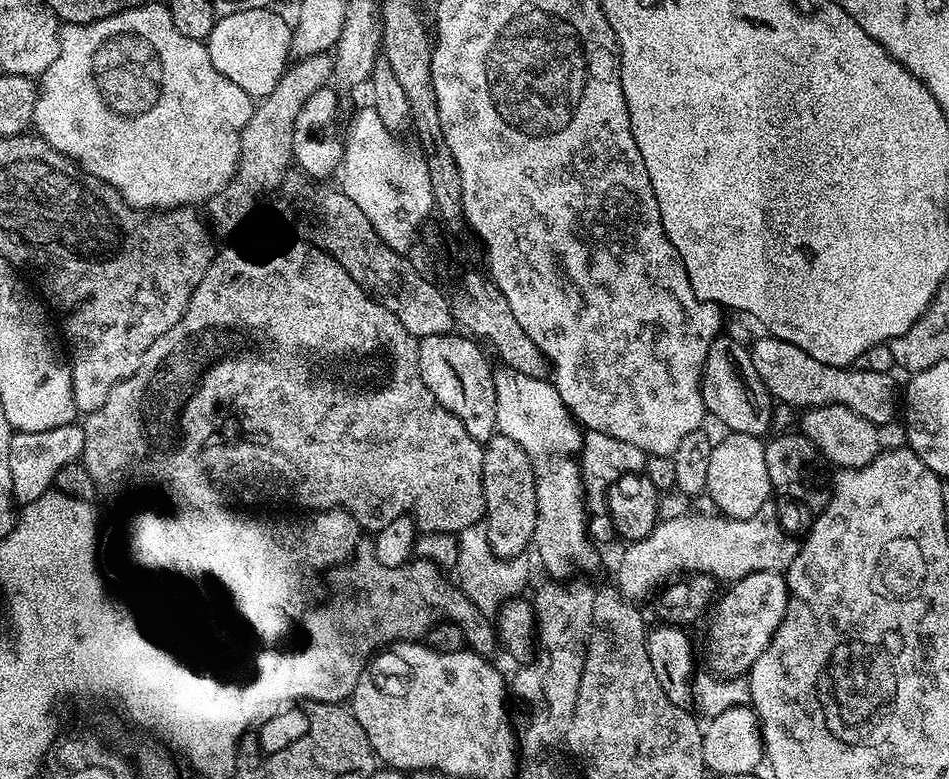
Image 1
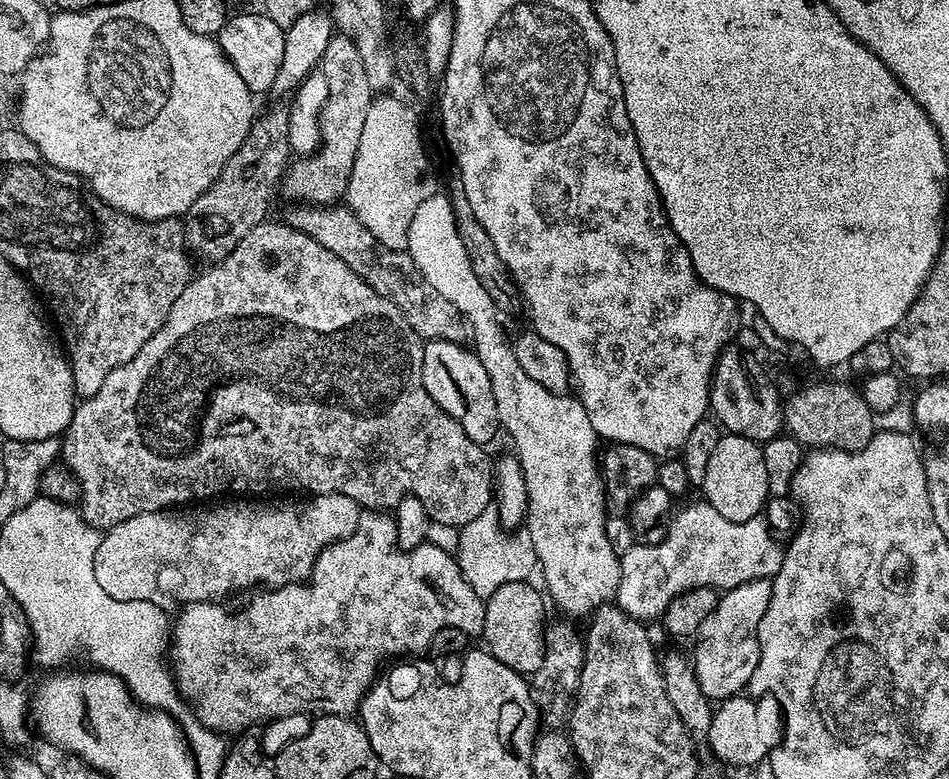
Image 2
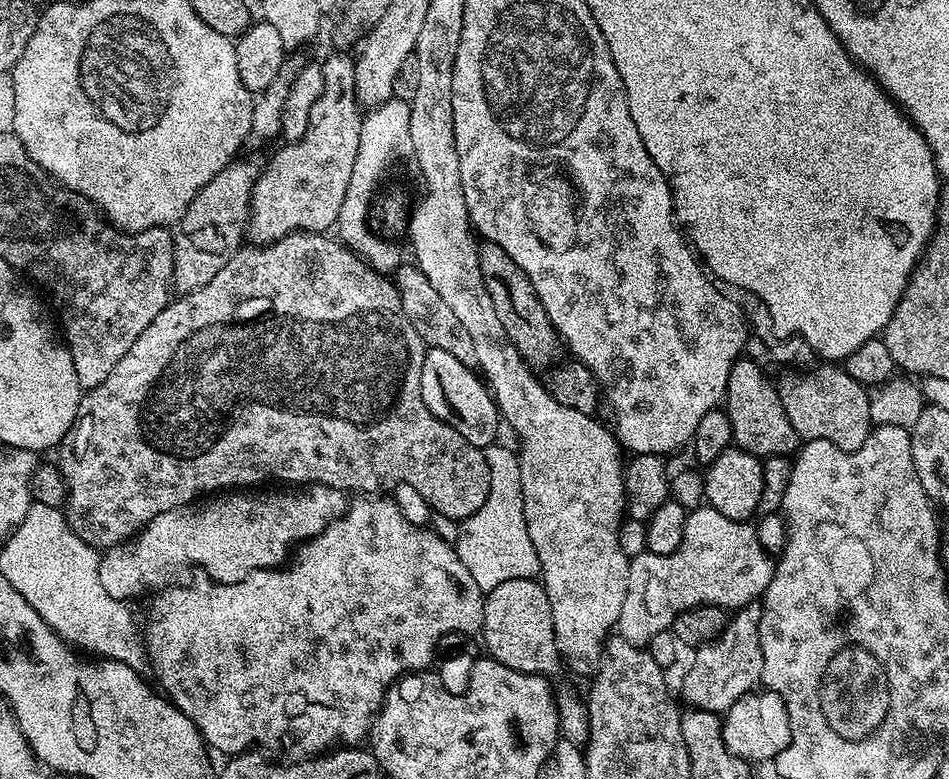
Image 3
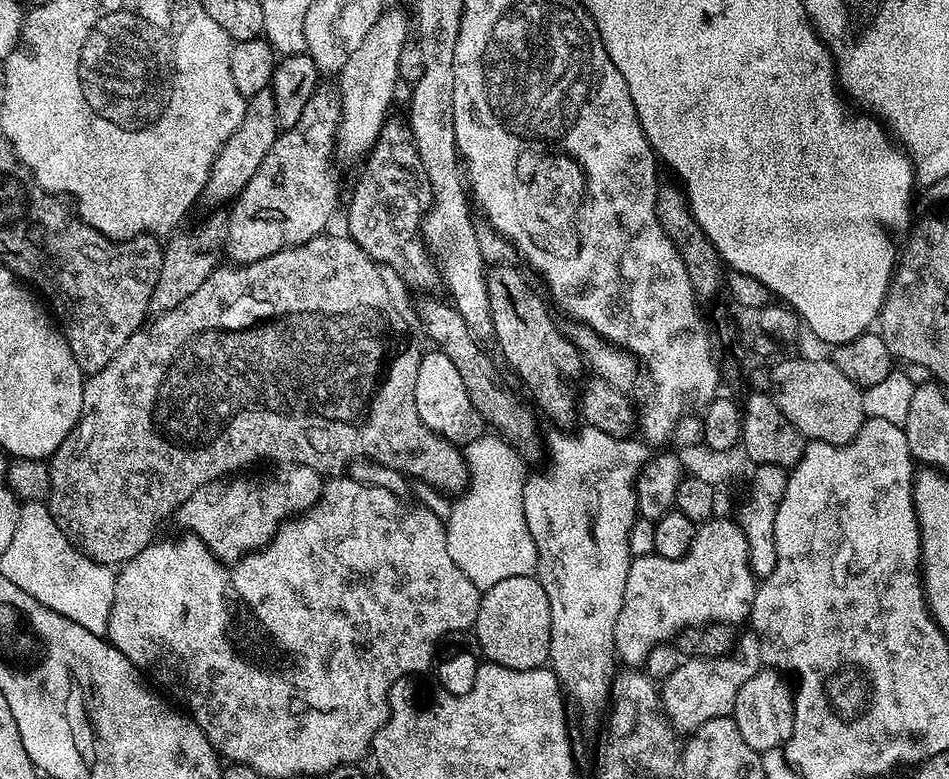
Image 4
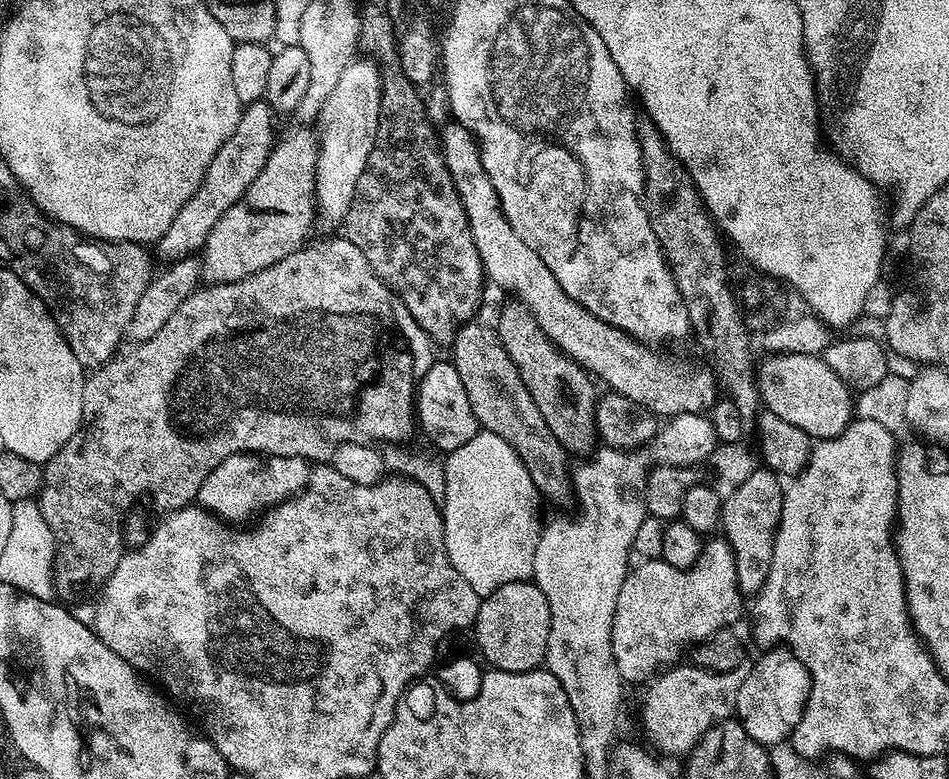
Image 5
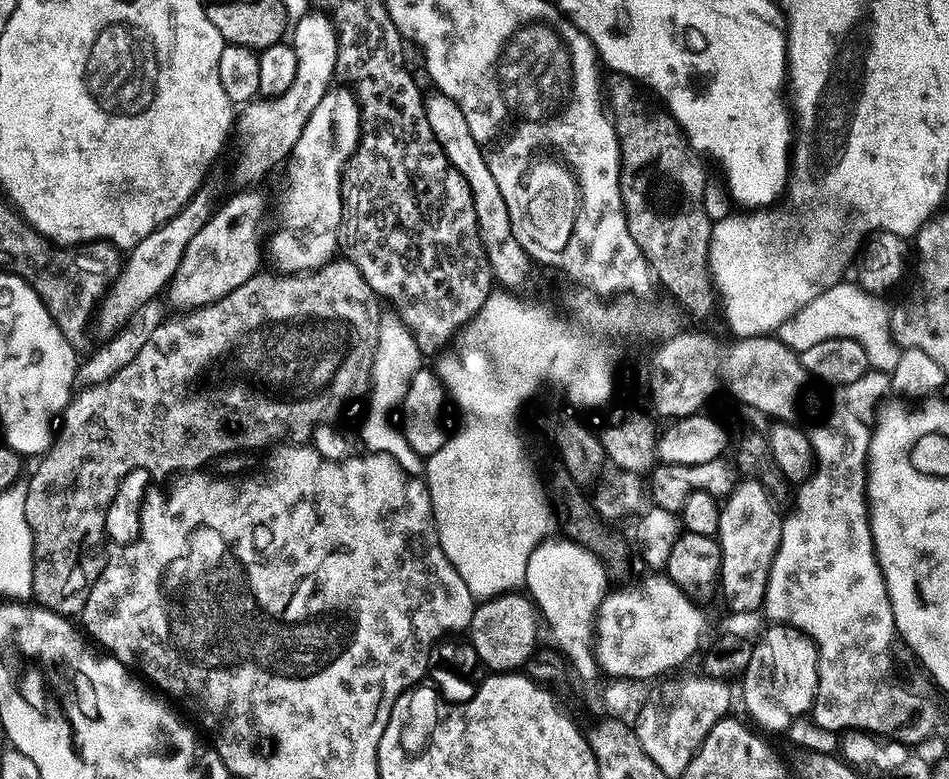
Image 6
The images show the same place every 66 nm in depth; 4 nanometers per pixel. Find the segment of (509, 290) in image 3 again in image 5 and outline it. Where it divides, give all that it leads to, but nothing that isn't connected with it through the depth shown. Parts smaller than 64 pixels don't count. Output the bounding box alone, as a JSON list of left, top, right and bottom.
[497,300,597,458]

